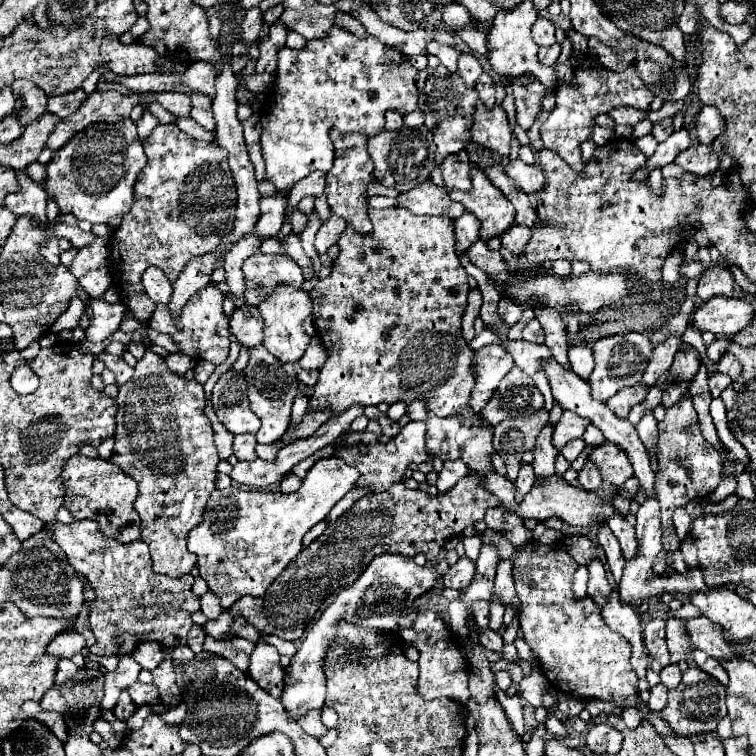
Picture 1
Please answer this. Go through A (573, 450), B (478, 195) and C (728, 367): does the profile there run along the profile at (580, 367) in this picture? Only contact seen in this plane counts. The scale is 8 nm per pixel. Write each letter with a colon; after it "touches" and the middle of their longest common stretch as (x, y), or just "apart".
A: apart
B: apart
C: apart

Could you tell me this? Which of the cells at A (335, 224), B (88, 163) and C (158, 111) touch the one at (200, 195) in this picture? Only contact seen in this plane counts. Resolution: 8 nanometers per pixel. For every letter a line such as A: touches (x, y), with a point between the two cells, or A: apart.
A: apart
B: touches (137, 177)
C: touches (168, 123)

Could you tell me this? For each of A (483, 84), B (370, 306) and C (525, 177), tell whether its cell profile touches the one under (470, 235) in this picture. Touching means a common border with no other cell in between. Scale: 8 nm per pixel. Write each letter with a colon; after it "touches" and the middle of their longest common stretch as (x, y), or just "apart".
A: apart
B: touches (455, 238)
C: apart

